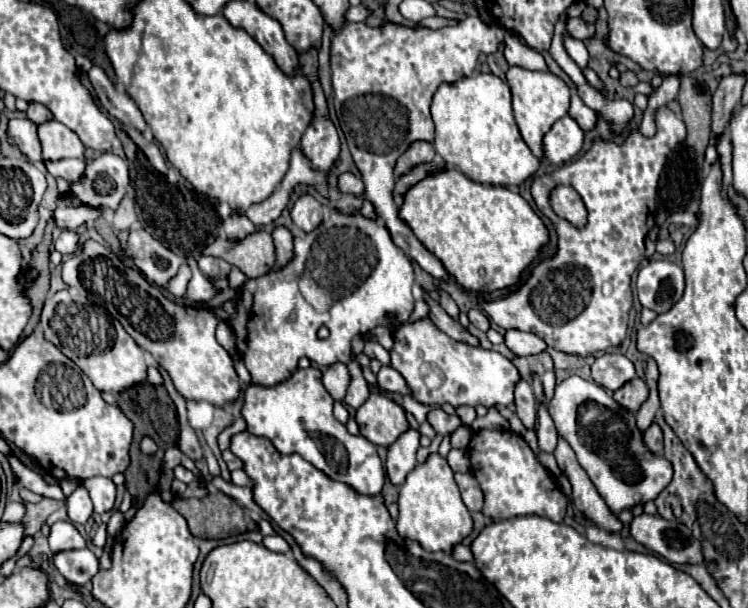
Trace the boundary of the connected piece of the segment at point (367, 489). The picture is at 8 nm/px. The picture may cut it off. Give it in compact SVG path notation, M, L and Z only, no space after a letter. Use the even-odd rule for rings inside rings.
M309 367L297 369L289 379L273 387L249 383L241 407L247 431L269 439L283 455L301 455L305 461L331 475L331 479L343 481L355 487L359 493L375 495L385 485L385 469L377 455L377 449L365 437L349 435L345 425L333 417L335 399L323 387L321 375L321 369Z

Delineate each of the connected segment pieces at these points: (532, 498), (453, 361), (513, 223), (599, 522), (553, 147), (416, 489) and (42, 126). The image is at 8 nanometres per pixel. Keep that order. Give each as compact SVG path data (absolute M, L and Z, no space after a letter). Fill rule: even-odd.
M479 429L467 447L471 473L481 485L485 495L483 515L493 521L511 519L517 515L539 515L555 523L563 523L567 513L567 497L559 491L555 477L539 463L535 451L527 441L511 429Z
M429 317L413 321L413 323L393 323L389 325L393 335L393 349L389 351L389 367L401 373L411 389L411 397L423 405L511 405L513 403L513 387L519 379L517 369L511 361L495 351L467 347L465 343L453 341L449 335L439 331ZM423 371L441 371L443 383L439 387L429 387Z
M449 167L427 175L403 195L399 219L409 225L463 289L475 293L491 293L513 285L547 241L543 221L519 193L475 183Z
M559 435L557 439L557 449L555 449L555 459L559 463L559 467L563 469L563 473L569 477L571 485L573 485L573 503L575 507L589 517L597 527L607 529L611 533L621 531L623 523L617 519L617 515L603 503L601 495L595 491L595 485L591 483L591 479L587 477L587 473L583 471L583 467L577 463L577 457L571 449L571 445Z
M561 117L543 139L543 157L555 165L573 159L583 145L583 129L569 117Z
M431 453L425 463L417 465L399 487L399 519L397 529L403 537L415 539L427 551L447 551L461 543L473 529L471 515L461 501L453 479L453 469L439 453Z
M51 119L37 125L37 137L43 147L43 159L63 159L63 157L83 157L85 145L79 137L63 123Z

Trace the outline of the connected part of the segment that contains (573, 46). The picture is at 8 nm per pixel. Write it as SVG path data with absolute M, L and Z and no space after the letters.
M565 35L565 49L567 49L569 57L571 57L581 69L587 67L589 53L587 53L587 47L583 45L583 41L577 41L577 39L571 39L569 35Z

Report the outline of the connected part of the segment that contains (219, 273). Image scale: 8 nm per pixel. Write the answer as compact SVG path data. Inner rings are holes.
M203 255L199 259L199 267L201 271L215 279L227 278L229 271L231 271L231 265L225 261L225 259L219 259L219 257L207 257Z

